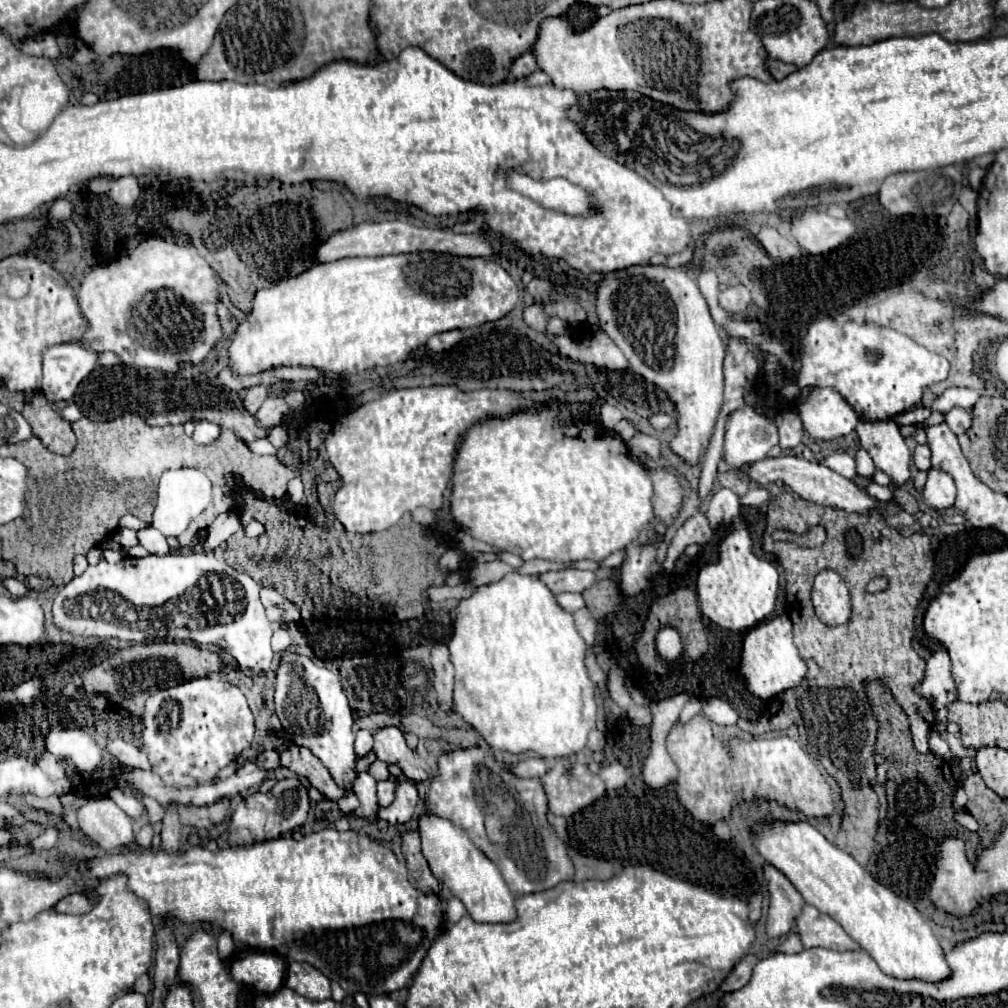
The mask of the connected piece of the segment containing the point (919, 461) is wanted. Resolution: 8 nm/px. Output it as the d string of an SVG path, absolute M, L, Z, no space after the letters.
M918 445L914 449L914 465L922 471L928 471L932 467L930 463L930 447L928 445Z

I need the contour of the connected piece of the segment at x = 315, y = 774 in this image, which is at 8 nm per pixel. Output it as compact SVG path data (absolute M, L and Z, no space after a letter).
M292 745L288 751L280 753L280 761L282 761L282 767L294 771L300 777L306 777L312 787L316 787L324 797L328 797L332 801L338 801L338 799L350 795L350 791L340 787L332 779L330 771L320 763L320 759L316 759L306 747Z

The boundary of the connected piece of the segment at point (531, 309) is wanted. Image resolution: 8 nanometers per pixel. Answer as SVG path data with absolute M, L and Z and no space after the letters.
M532 304L526 307L523 315L525 323L540 323L538 327L541 327L542 332L546 331L547 317L540 305Z

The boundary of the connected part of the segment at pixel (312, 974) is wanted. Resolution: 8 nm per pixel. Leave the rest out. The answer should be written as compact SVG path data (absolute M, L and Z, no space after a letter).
M290 963L286 973L286 987L306 999L324 1001L330 997L330 981L308 963Z

